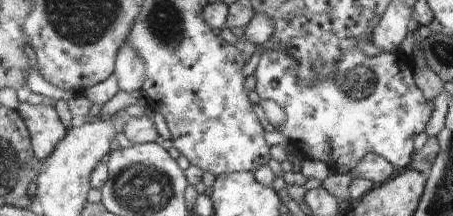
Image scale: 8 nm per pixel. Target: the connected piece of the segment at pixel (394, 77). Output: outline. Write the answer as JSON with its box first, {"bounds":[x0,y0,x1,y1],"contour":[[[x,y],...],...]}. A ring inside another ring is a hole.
{"bounds":[253,46,434,172],"contour":[[[356,46],[336,63],[336,69],[329,78],[319,79],[315,86],[303,85],[300,88],[299,75],[294,68],[292,57],[283,50],[267,50],[260,55],[260,61],[253,73],[256,79],[254,91],[258,103],[255,107],[256,115],[259,116],[266,132],[273,129],[288,139],[288,143],[296,148],[299,159],[323,162],[332,172],[336,172],[338,167],[355,169],[361,163],[361,159],[369,153],[384,157],[395,169],[405,169],[409,167],[409,161],[414,156],[413,139],[415,135],[425,131],[425,125],[434,106],[434,103],[427,101],[423,93],[417,89],[408,57],[403,51],[381,52],[375,57],[369,57],[361,53],[361,48]],[[261,99],[265,101],[271,99],[282,107],[287,115],[287,122],[280,127],[270,127],[263,107],[259,103]]]}

